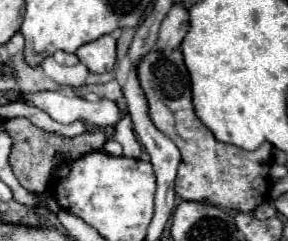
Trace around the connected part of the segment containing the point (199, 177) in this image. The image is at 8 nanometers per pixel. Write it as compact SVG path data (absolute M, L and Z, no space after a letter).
M152 49L138 63L138 81L148 99L148 115L158 131L168 135L180 149L182 161L174 181L174 191L184 201L204 201L216 207L252 213L268 199L270 163L262 163L256 151L246 151L218 141L212 131L196 119L190 105L190 75L180 49Z

